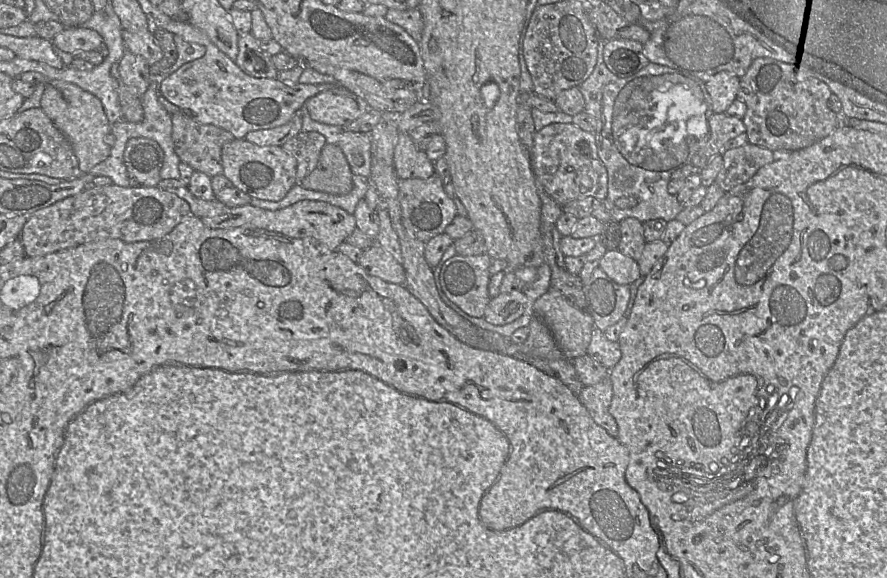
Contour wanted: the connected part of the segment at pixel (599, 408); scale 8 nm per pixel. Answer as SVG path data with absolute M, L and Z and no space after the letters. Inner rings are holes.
M608 376L595 385L584 386L578 398L593 420L604 428L609 435L618 438L617 422L609 412L612 396L612 382Z

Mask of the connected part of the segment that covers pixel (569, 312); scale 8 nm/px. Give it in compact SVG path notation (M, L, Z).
M550 287L536 300L534 316L538 316L548 326L565 358L574 359L587 354L595 328L594 319L587 310L575 307L558 289Z

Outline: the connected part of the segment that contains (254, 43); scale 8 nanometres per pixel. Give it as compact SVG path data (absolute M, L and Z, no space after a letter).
M251 33L239 38L239 53L236 64L246 74L255 78L276 79L279 71L272 62L272 56L260 46L260 40Z

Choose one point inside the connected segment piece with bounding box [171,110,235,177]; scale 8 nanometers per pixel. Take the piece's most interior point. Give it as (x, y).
(199, 145)

